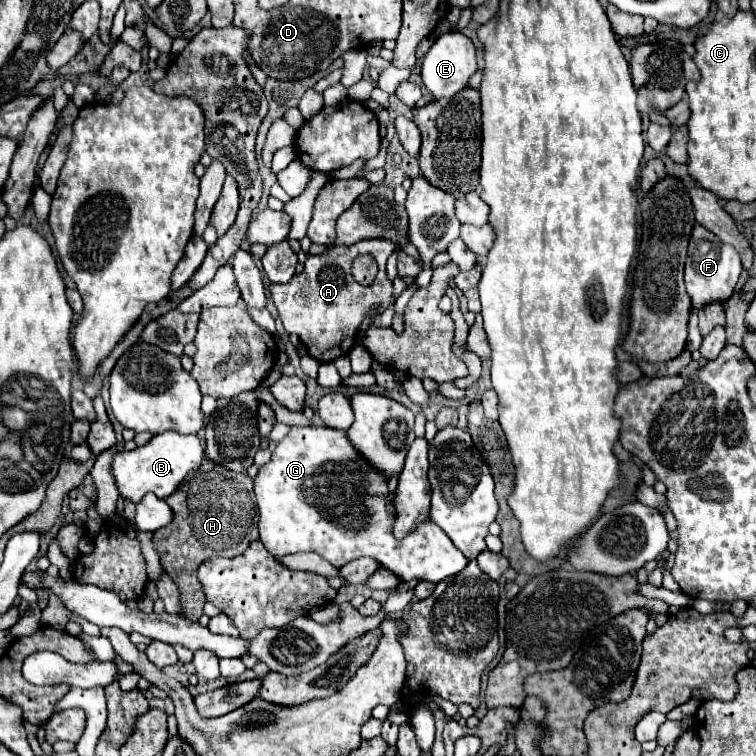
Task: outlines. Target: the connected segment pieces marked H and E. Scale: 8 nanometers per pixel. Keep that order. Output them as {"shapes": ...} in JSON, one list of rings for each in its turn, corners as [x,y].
{"shapes":[[[[204,457],[202,467],[186,477],[186,483],[164,499],[174,511],[174,523],[154,533],[154,545],[164,571],[180,589],[186,619],[200,619],[206,597],[202,595],[196,567],[210,557],[236,557],[258,539],[258,507],[248,473],[230,473]]],[[[450,31],[440,35],[430,51],[422,59],[422,81],[426,89],[434,95],[434,99],[442,97],[454,97],[458,91],[462,91],[468,85],[468,79],[476,73],[476,47],[472,39],[468,39],[460,31]]]]}

